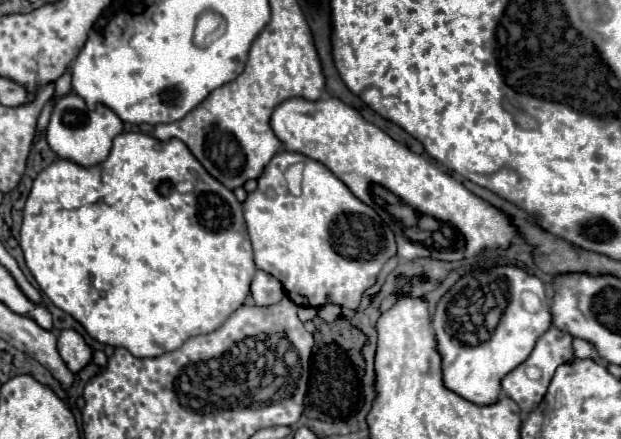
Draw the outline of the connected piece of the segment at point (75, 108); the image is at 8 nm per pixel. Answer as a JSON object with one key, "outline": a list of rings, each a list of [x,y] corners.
{"outline":[[[67,94],[53,106],[51,120],[45,132],[45,140],[49,148],[69,162],[77,162],[79,166],[97,166],[97,162],[103,162],[109,156],[109,146],[117,134],[121,134],[123,122],[109,110],[107,106],[97,106],[93,112],[89,112],[83,104],[83,98],[77,94]]]}

